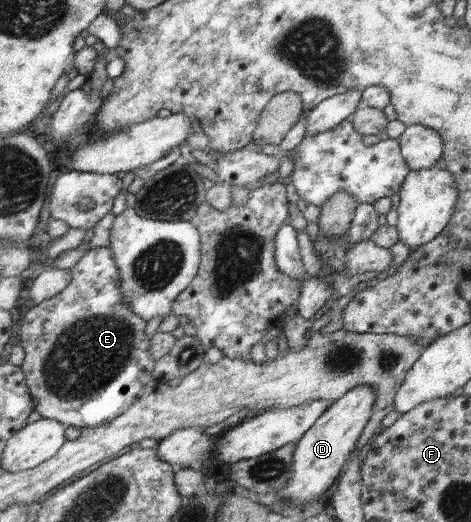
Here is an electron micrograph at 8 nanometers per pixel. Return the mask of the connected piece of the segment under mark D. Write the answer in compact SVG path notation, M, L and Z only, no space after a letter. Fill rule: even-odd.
M356 385L332 402L326 411L315 420L311 429L300 439L294 451L294 474L289 485L280 493L288 504L306 504L317 500L337 479L341 465L349 457L349 451L356 444L365 423L371 417L375 392L371 386Z

